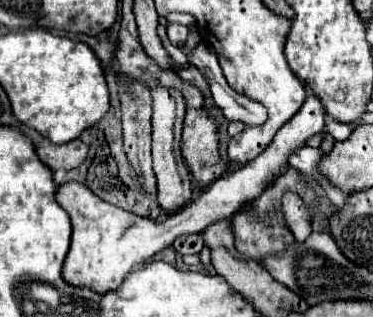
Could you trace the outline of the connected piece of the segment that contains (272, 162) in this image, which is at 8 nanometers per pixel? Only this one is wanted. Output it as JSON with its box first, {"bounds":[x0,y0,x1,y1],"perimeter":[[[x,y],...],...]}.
{"bounds":[56,95,326,293],"perimeter":[[[310,95],[300,107],[300,111],[276,133],[274,141],[256,159],[248,161],[240,169],[214,181],[208,189],[200,193],[198,199],[184,205],[176,213],[168,215],[166,221],[144,219],[120,207],[114,207],[108,201],[100,199],[96,193],[92,193],[80,181],[62,183],[56,191],[56,201],[70,215],[72,221],[72,243],[62,267],[64,279],[70,285],[90,287],[96,293],[118,289],[124,277],[136,265],[148,261],[158,251],[170,247],[174,239],[178,239],[180,235],[204,231],[208,225],[220,219],[234,217],[244,203],[254,201],[288,167],[288,157],[298,149],[306,147],[306,141],[310,137],[324,131],[324,119],[326,119],[326,111],[322,101],[316,95]]]}

